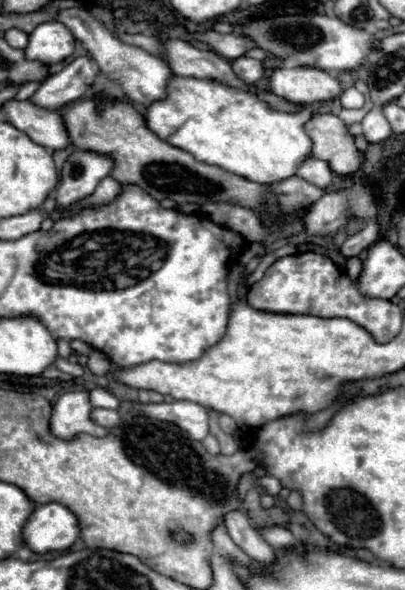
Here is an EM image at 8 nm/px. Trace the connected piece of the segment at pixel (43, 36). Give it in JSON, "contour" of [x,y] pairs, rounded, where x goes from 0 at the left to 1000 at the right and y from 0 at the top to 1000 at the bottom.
{"contour":[[[119,36],[74,56],[74,73],[59,86],[74,103],[89,100],[114,110],[133,110],[163,103],[183,90],[183,73],[188,66],[158,39]]]}

